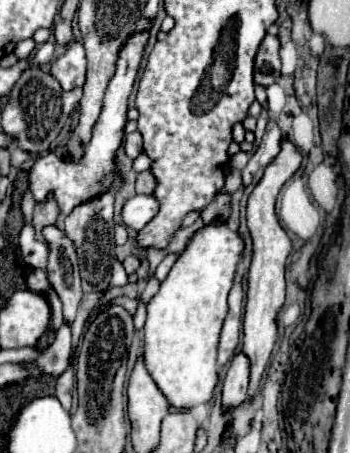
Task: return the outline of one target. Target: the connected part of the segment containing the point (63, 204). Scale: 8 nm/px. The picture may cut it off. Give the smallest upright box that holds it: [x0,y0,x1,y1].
[28,19,152,215]

